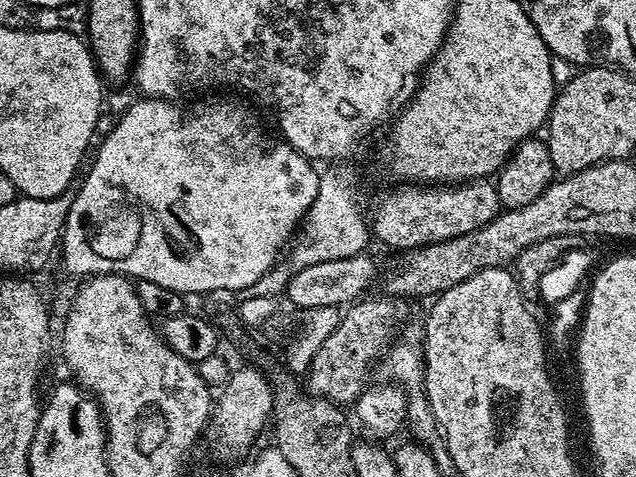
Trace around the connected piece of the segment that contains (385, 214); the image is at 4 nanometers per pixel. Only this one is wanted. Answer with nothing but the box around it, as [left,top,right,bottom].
[370,180,502,251]

